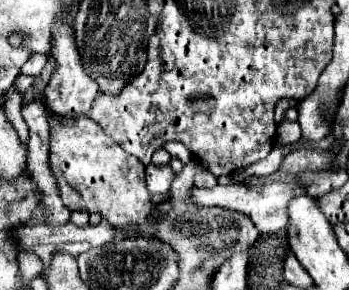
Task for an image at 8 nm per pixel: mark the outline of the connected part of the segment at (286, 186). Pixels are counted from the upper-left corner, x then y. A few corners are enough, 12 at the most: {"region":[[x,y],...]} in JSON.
{"region":[[298,183],[192,189],[192,203],[248,215],[260,233],[288,227]]}

